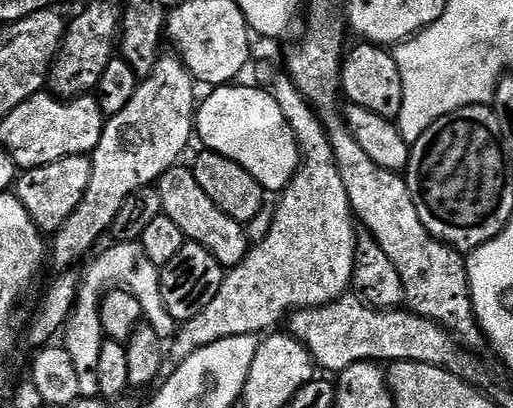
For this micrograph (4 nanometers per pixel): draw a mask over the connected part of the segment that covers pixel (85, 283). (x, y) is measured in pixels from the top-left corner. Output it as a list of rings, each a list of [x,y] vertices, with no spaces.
[[[142,241],[115,242],[111,247],[88,268],[87,274],[82,275],[79,284],[79,298],[75,301],[75,309],[65,327],[66,333],[75,334],[78,330],[102,331],[103,324],[99,319],[99,305],[111,290],[128,290],[141,304],[146,321],[155,327],[159,337],[167,340],[176,333],[177,323],[173,316],[169,316],[169,308],[165,308],[165,300],[161,296],[160,267],[149,260]]]

